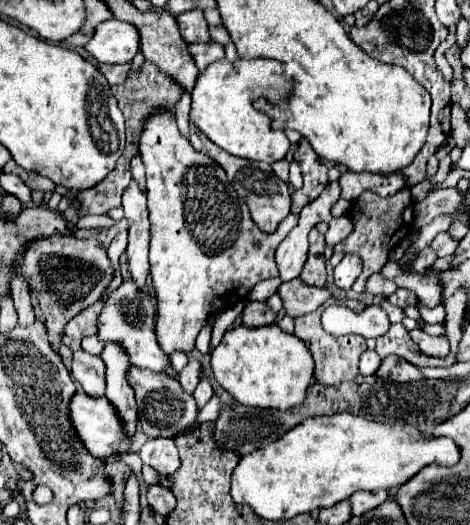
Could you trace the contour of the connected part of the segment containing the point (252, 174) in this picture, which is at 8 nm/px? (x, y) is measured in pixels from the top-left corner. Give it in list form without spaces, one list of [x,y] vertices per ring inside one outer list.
[[[196,129],[196,133],[200,135],[208,157],[222,165],[222,169],[228,175],[228,181],[232,183],[236,193],[246,201],[254,223],[262,231],[272,233],[278,227],[278,223],[290,213],[290,187],[274,175],[274,171],[268,163],[250,163],[248,159],[234,159],[234,155],[226,155],[226,151],[218,151],[218,147],[214,147],[214,143],[210,143],[210,139],[206,139],[206,135],[202,135],[202,131]]]

